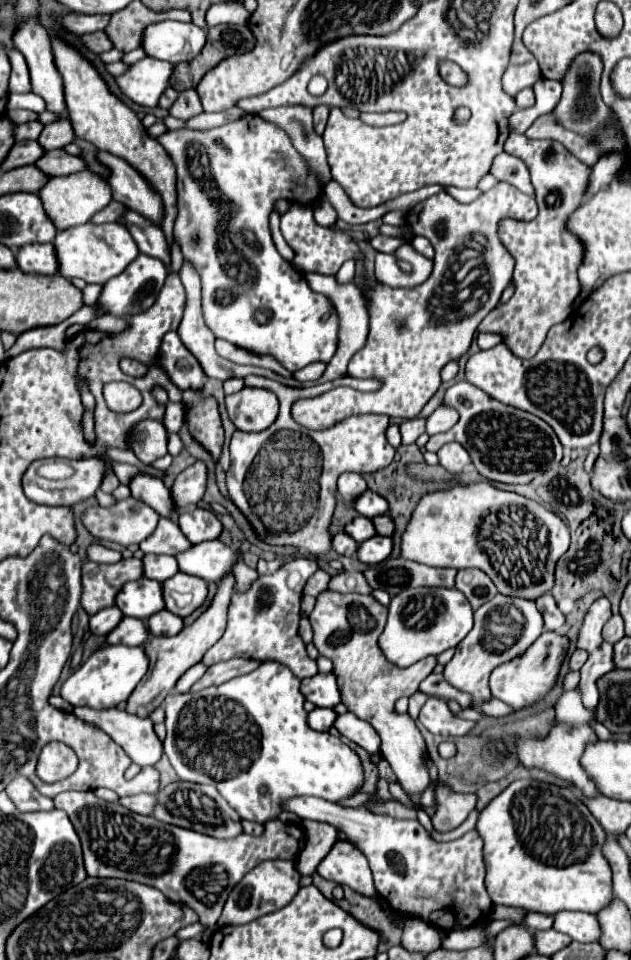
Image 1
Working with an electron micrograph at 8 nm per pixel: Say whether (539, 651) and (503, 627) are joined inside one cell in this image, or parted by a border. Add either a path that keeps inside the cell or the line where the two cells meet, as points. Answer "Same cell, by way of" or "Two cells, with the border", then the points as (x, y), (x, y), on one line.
Two cells, with the border (492, 696), (489, 689), (489, 679), (495, 667), (514, 659), (516, 656), (522, 655), (544, 631)

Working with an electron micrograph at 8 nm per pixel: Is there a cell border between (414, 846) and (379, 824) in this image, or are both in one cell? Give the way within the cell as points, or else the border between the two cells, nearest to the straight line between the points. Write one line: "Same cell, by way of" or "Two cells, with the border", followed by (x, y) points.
Same cell, by way of (396, 841)

